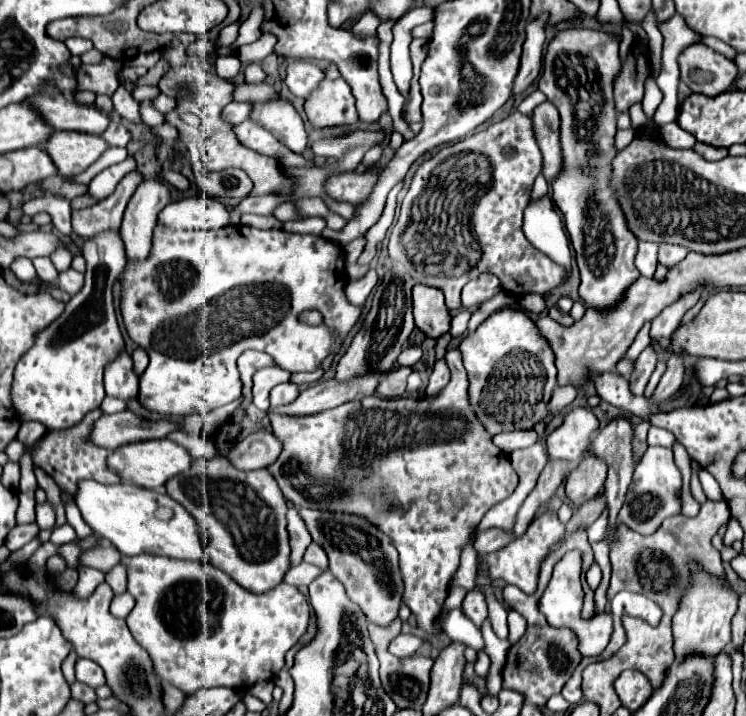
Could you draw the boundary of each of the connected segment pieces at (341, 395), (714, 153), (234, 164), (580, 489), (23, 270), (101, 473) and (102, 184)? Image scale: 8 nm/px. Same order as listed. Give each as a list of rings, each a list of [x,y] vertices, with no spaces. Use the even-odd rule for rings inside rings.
[[[373,372],[369,376],[363,376],[361,380],[351,380],[349,384],[341,384],[337,378],[321,380],[319,384],[305,388],[295,402],[275,408],[275,412],[283,412],[289,416],[307,416],[307,414],[317,414],[321,410],[341,406],[359,396],[373,394],[381,376],[383,372]]]
[[[701,142],[695,144],[695,150],[697,150],[705,160],[722,160],[729,154],[727,148],[715,148],[706,144],[701,144]]]
[[[177,66],[171,68],[159,82],[159,90],[161,94],[167,96],[177,96],[177,108],[173,112],[165,114],[165,124],[175,122],[177,126],[177,118],[185,120],[183,126],[183,136],[187,140],[191,140],[193,144],[197,144],[197,148],[201,150],[203,156],[203,164],[205,170],[209,172],[221,172],[225,168],[241,168],[243,172],[247,172],[247,176],[253,180],[255,188],[251,192],[251,196],[259,196],[259,194],[269,194],[269,192],[283,192],[287,194],[291,190],[291,180],[285,178],[281,166],[267,156],[261,156],[245,146],[241,146],[233,134],[231,124],[221,120],[221,110],[223,106],[227,106],[231,102],[231,92],[233,92],[233,84],[229,84],[227,80],[219,78],[213,72],[195,72],[191,70],[191,66]]]
[[[583,456],[579,466],[569,474],[565,492],[571,504],[581,506],[589,498],[593,498],[605,484],[607,478],[607,466],[603,460],[595,456]]]
[[[17,258],[13,262],[11,270],[13,270],[13,274],[19,280],[33,280],[33,278],[37,278],[37,272],[35,272],[35,268],[33,268],[33,264],[31,264],[29,258]]]
[[[93,410],[77,426],[73,426],[69,430],[51,430],[33,446],[33,462],[37,466],[41,466],[65,492],[73,494],[77,490],[77,482],[85,480],[85,478],[93,478],[103,484],[117,484],[119,482],[119,478],[113,472],[109,472],[109,468],[107,468],[107,456],[111,450],[97,448],[87,442],[87,436],[93,428],[93,422],[99,416],[101,416],[101,410]]]
[[[127,156],[127,160],[115,164],[115,166],[109,166],[107,170],[103,170],[101,174],[97,174],[93,178],[93,182],[89,184],[89,192],[97,198],[107,198],[115,186],[119,184],[119,180],[127,174],[127,172],[133,172],[135,170],[135,158],[133,156]]]

